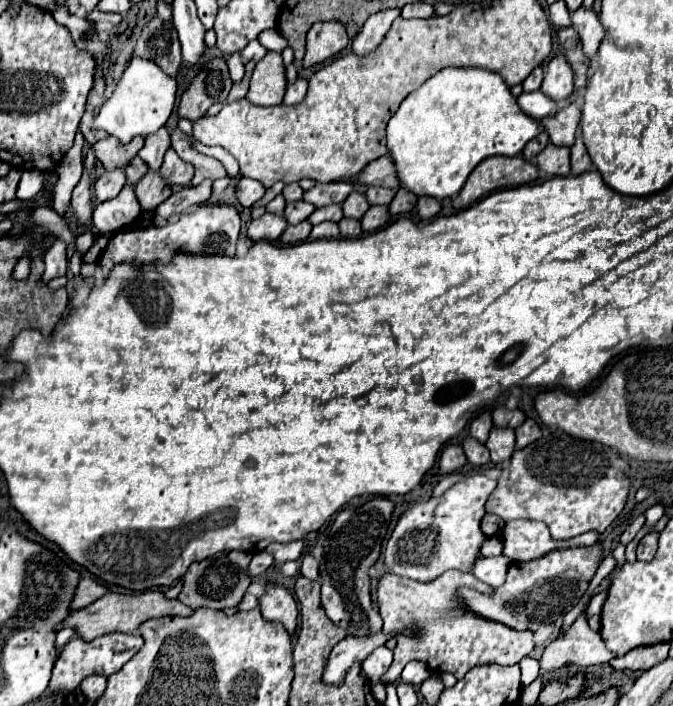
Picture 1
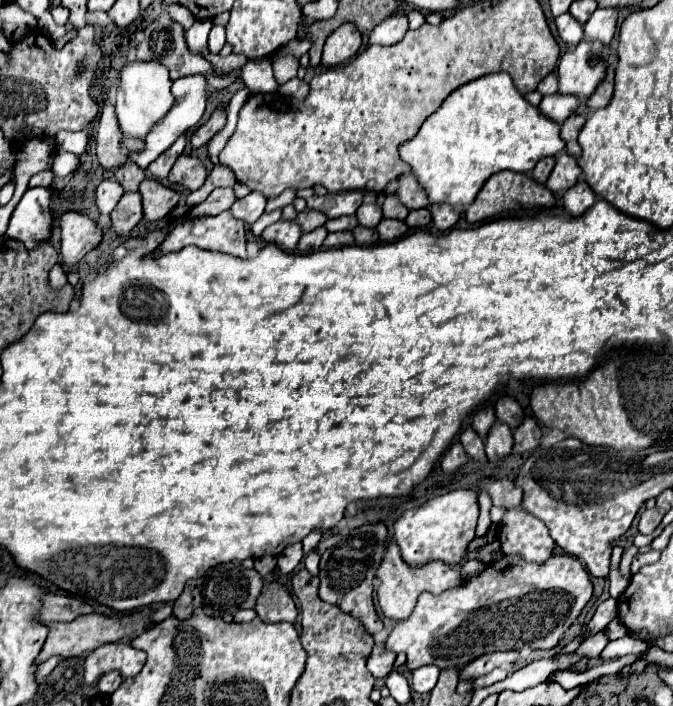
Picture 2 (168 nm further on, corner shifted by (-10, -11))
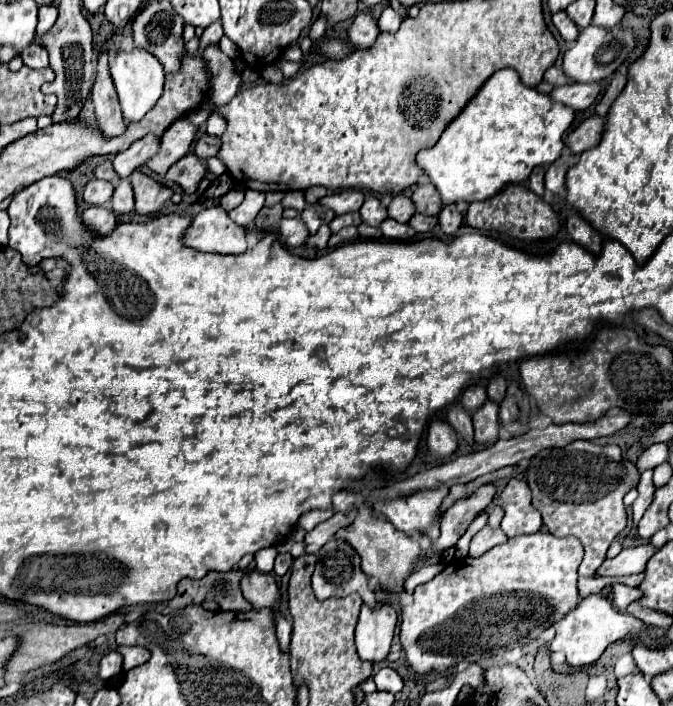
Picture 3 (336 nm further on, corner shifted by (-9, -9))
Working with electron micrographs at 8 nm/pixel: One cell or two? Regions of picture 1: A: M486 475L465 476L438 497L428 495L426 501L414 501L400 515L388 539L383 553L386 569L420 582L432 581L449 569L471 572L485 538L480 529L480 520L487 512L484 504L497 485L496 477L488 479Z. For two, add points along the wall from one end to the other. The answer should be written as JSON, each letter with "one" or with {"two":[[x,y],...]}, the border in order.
{"A":"one"}

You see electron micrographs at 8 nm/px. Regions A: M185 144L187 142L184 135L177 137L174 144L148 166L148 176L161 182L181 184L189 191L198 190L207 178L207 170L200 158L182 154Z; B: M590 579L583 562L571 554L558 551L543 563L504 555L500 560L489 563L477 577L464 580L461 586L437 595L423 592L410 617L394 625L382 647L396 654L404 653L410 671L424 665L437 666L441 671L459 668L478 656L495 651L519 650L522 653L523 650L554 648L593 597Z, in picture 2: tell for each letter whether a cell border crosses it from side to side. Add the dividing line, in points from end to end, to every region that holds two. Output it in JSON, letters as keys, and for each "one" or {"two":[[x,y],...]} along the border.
{"A":{"two":[[182,154],[172,164],[166,180]]},"B":"one"}

